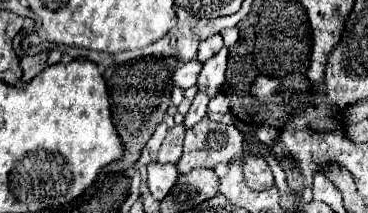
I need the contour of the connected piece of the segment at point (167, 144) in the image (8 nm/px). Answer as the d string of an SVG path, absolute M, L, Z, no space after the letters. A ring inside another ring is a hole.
M174 126L172 130L168 130L162 146L160 146L160 152L158 152L158 162L160 164L176 164L182 156L182 142L184 142L184 126Z

